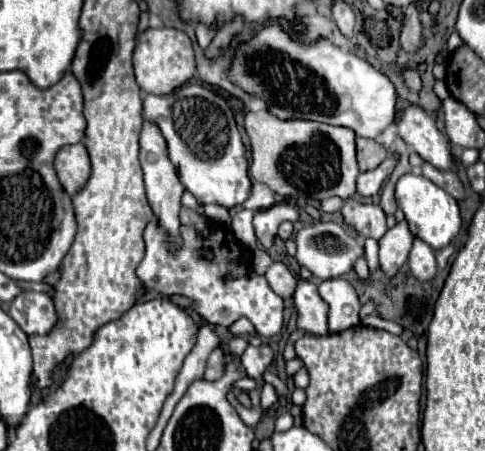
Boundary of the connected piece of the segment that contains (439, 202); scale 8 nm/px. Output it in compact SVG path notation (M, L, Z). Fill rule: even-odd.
M403 174L395 184L395 202L403 210L411 234L415 238L421 238L423 242L427 242L433 250L447 246L461 228L457 200L453 196L449 196L445 190L441 190L437 184L429 182L425 176Z

